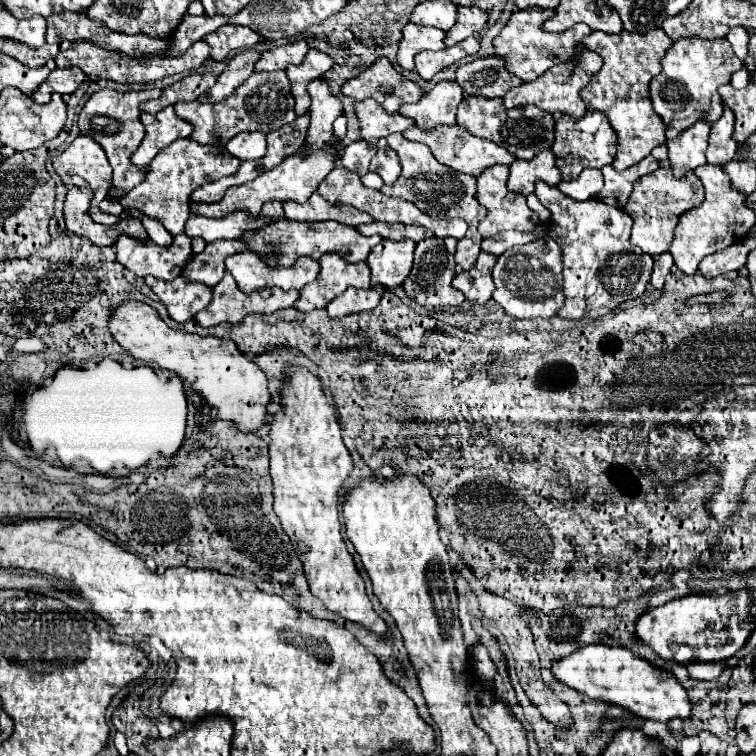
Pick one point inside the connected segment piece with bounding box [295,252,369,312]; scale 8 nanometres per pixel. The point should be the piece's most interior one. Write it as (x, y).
(336, 274)

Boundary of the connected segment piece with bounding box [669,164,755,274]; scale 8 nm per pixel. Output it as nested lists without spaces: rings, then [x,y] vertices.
[[[703,164],[695,168],[695,174],[701,178],[705,186],[705,200],[699,208],[691,208],[679,218],[679,224],[675,228],[675,238],[671,242],[671,256],[675,260],[675,266],[681,268],[685,274],[695,274],[699,262],[713,252],[725,250],[727,246],[743,240],[751,226],[755,226],[755,214],[751,214],[751,208],[743,206],[745,196],[739,196],[727,180],[727,174],[713,164]]]

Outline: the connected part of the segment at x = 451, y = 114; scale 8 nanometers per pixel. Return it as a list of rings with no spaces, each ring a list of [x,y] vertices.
[[[443,80],[431,92],[423,94],[419,102],[403,104],[399,110],[403,116],[413,118],[415,124],[423,130],[439,124],[455,124],[457,106],[463,100],[463,90],[459,84]]]

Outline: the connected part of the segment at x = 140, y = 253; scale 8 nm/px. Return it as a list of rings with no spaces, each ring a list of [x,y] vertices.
[[[121,234],[115,242],[115,252],[117,260],[137,276],[151,274],[159,280],[173,280],[191,258],[191,238],[187,234],[177,234],[171,246],[157,246],[153,240],[141,242]]]

